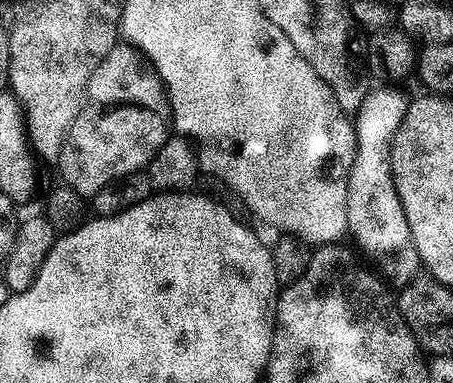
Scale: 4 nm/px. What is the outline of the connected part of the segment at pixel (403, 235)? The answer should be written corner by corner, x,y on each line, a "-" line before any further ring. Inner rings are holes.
387,86
391,87
368,90
361,109
353,119
355,164
351,166
349,180
351,192
347,226
350,238
355,238
356,245
372,259
370,262
378,268
382,278
391,285
406,285
415,282
421,264
411,226
395,184
395,175
391,171
391,149
397,129
407,112
409,99
395,88
398,86

